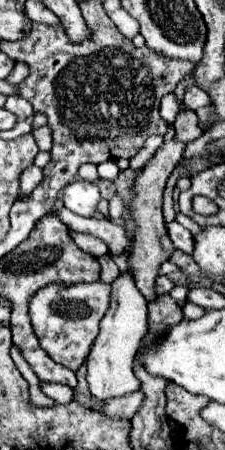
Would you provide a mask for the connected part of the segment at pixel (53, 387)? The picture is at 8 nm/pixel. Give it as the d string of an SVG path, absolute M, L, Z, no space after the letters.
M41 382L41 392L53 398L57 404L67 404L73 398L73 390L67 384L57 382Z

